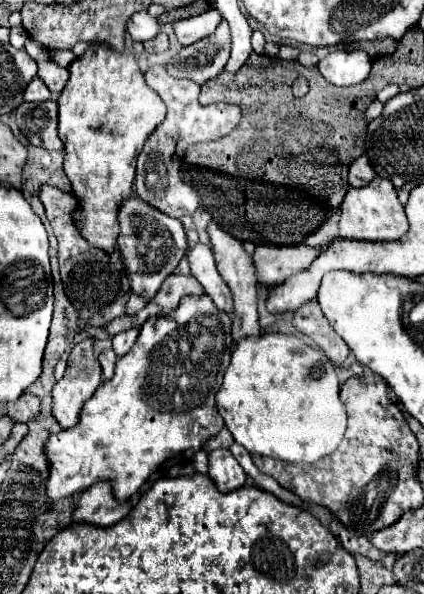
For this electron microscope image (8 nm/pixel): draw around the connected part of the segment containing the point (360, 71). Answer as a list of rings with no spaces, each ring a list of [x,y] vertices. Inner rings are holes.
[[[334,51],[318,61],[316,67],[328,83],[336,87],[350,87],[362,83],[368,77],[372,59],[364,51]]]

